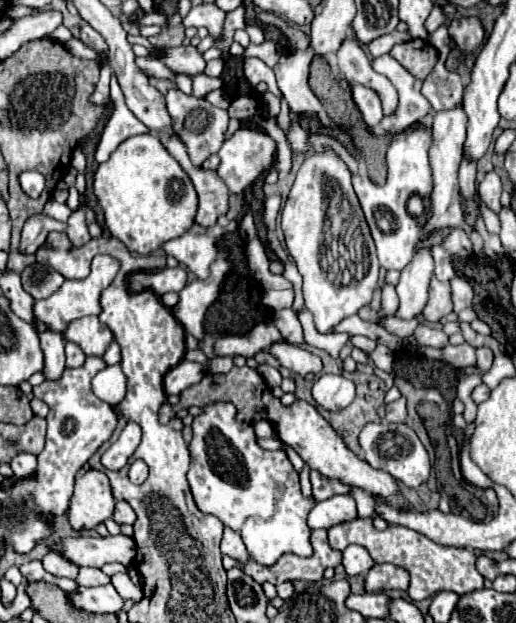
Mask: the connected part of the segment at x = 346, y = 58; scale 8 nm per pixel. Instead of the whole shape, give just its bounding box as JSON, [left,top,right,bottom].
[336,40,398,116]

